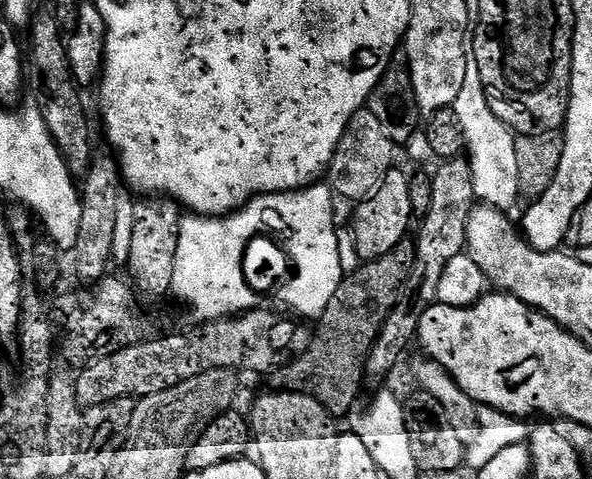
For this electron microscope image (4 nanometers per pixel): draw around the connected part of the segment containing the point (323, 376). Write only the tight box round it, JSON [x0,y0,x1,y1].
[270,239,414,418]

